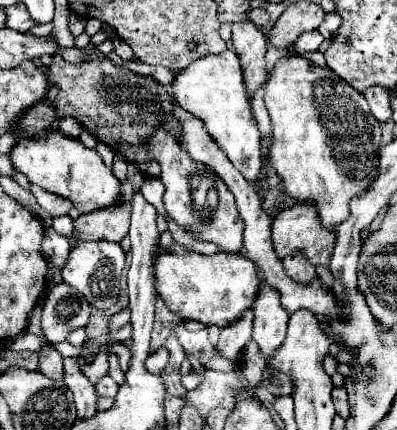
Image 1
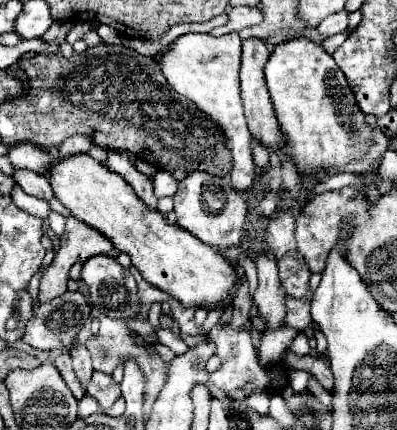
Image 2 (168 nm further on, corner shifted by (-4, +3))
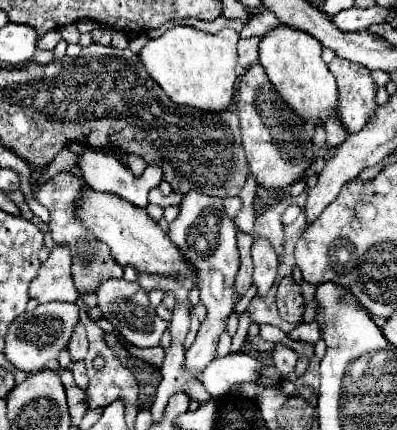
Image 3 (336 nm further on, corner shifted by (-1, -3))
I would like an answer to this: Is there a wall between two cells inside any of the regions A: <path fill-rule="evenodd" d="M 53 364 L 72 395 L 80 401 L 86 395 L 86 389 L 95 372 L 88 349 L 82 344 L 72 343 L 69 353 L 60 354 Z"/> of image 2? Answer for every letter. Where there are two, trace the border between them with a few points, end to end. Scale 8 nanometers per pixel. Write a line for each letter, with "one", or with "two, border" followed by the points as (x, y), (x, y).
A: two, border (69, 353), (74, 375), (85, 389)

